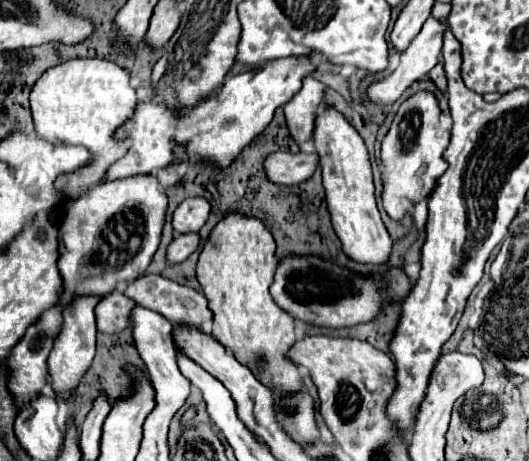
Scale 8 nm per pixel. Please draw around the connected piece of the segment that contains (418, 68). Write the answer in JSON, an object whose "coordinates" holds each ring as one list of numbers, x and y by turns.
{"coordinates":[[428,17,428,21,424,23,424,27,422,27,422,31,420,31,420,35,408,45,406,51,400,53,402,61,400,61,400,65,394,69,394,73,388,73,386,77,382,77,382,79,378,79,378,81,372,81,372,83,366,87,366,95,368,95,368,99,370,99,376,107,380,107,380,109,390,107,414,81,418,81,420,77,424,77,424,75,438,63,440,51,442,51,442,33,444,33,444,29,446,29,446,27,444,27,438,19]]}

